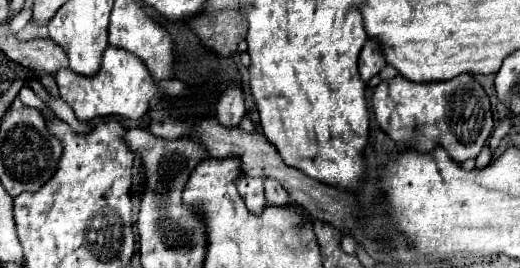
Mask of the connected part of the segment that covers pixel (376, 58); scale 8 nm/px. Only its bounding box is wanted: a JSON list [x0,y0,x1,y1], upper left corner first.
[359,39,387,83]

